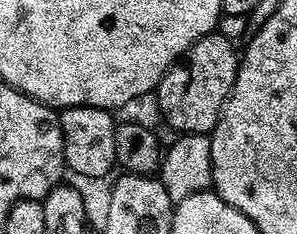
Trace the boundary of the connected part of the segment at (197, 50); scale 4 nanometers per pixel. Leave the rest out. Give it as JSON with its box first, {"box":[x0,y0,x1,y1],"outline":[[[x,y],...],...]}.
{"box":[154,34,240,133],"outline":[[[213,34],[204,36],[190,50],[185,52],[173,64],[154,93],[154,99],[160,103],[160,112],[164,120],[176,132],[211,133],[220,120],[220,112],[236,81],[236,71],[240,68],[240,56],[237,45],[224,36]]]}

